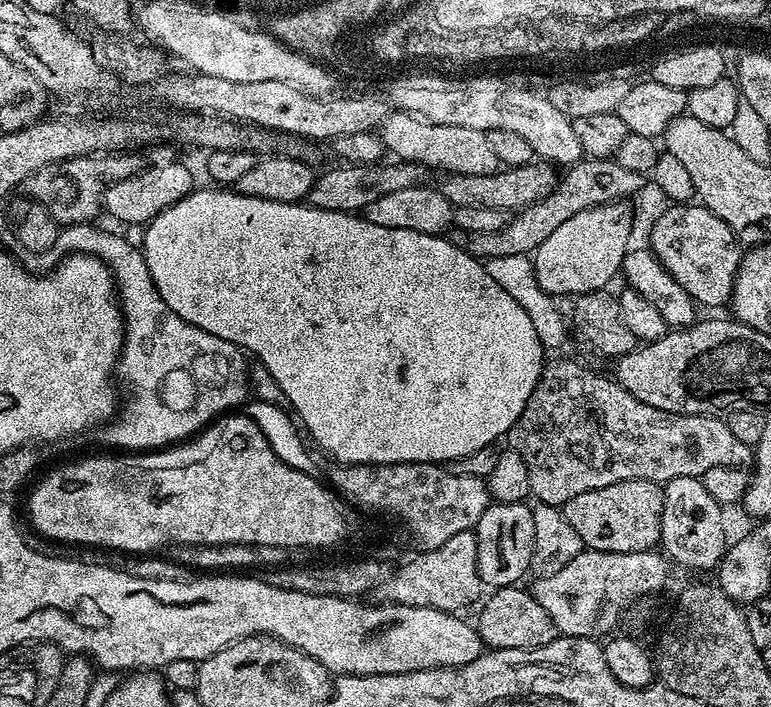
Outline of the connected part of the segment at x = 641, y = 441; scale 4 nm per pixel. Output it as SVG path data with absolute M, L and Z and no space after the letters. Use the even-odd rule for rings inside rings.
M549 359L547 363L544 365L544 369L542 370L542 374L540 375L540 381L534 386L534 390L530 394L530 398L526 402L526 406L522 410L522 414L515 420L514 426L511 427L511 430L508 432L506 437L507 447L516 452L521 458L522 462L526 462L526 474L530 478L530 486L528 487L529 493L533 497L537 496L535 499L542 504L554 504L557 506L563 506L566 502L570 502L570 498L578 498L578 494L586 494L586 490L594 490L595 488L601 488L602 486L610 486L614 482L618 482L619 480L649 480L650 482L654 482L658 485L665 485L669 480L673 480L674 478L682 478L683 476L695 476L697 478L702 477L706 474L706 470L710 470L710 466L730 466L731 468L741 467L745 462L744 459L749 459L750 456L750 448L749 445L743 444L742 442L738 442L738 438L734 438L734 434L730 431L730 426L723 419L720 420L716 416L692 416L693 414L674 414L673 412L667 412L666 410L658 410L654 406L646 406L646 402L638 402L638 398L634 398L634 394L630 394L627 392L623 386L618 383L615 379L609 378L607 380L604 376L599 376L596 372L591 372L588 368L583 368L580 364L575 364L572 360L552 360Z

